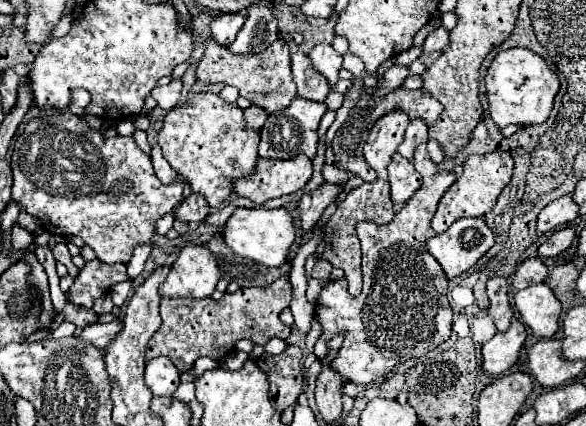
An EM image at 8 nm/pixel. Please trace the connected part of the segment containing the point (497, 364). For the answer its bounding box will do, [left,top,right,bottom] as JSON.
[482,319,526,375]

